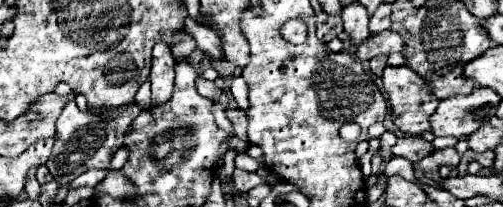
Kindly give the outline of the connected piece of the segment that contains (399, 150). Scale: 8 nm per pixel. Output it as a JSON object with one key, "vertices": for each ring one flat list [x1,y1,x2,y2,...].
{"vertices":[[404,136,404,138,398,138,398,142,392,146,392,154,394,156,406,158,410,162,416,162,416,160,424,158,432,150,434,150,432,144,426,142,426,140,422,140,420,136]]}

